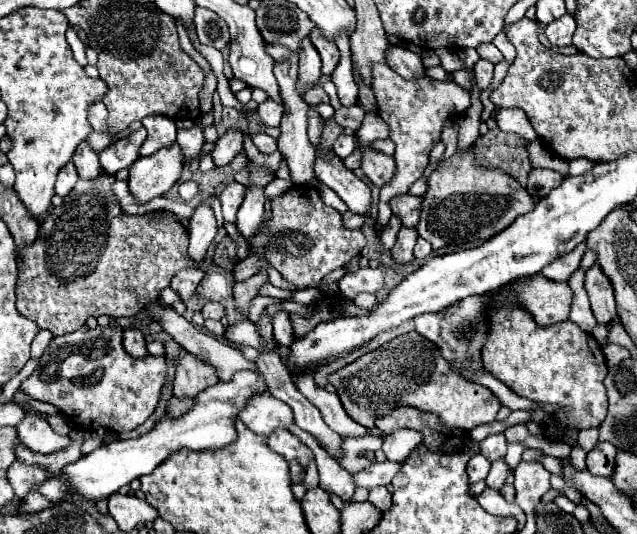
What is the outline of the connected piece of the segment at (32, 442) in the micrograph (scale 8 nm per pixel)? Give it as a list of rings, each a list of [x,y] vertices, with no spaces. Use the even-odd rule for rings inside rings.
[[[26,415],[16,429],[20,441],[36,453],[54,453],[68,445],[68,439],[56,435],[44,415]]]

